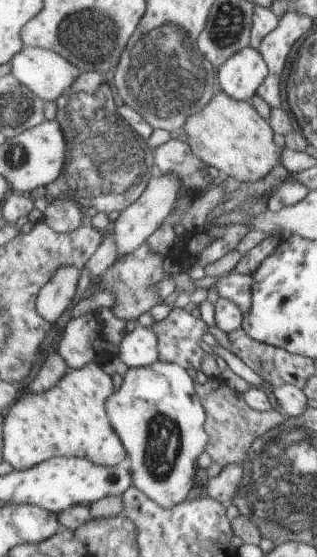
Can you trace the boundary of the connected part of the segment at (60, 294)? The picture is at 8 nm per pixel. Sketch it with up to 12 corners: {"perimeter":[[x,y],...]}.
{"perimeter":[[57,269],[40,289],[37,313],[55,325],[77,291],[80,270]]}

